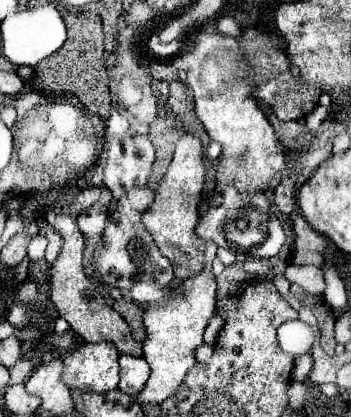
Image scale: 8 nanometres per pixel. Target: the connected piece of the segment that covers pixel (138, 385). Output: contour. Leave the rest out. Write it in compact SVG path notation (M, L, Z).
M120 356L120 384L118 388L130 396L136 396L144 390L150 378L150 368L144 358Z

